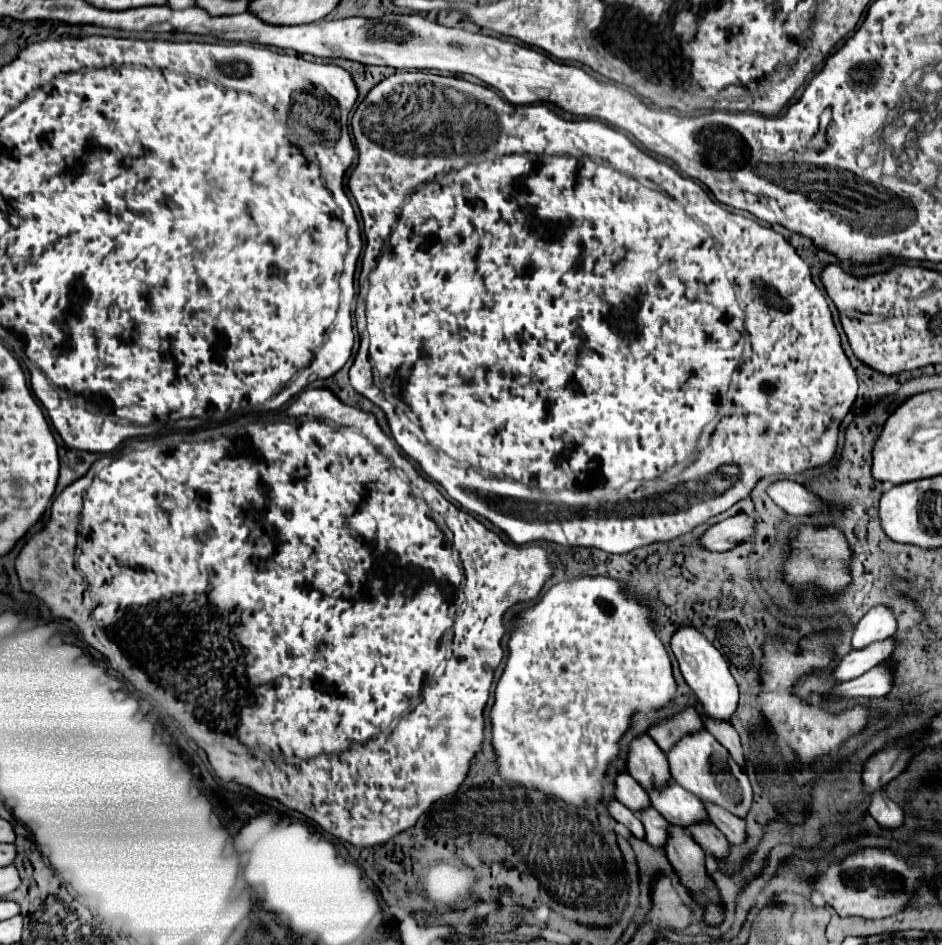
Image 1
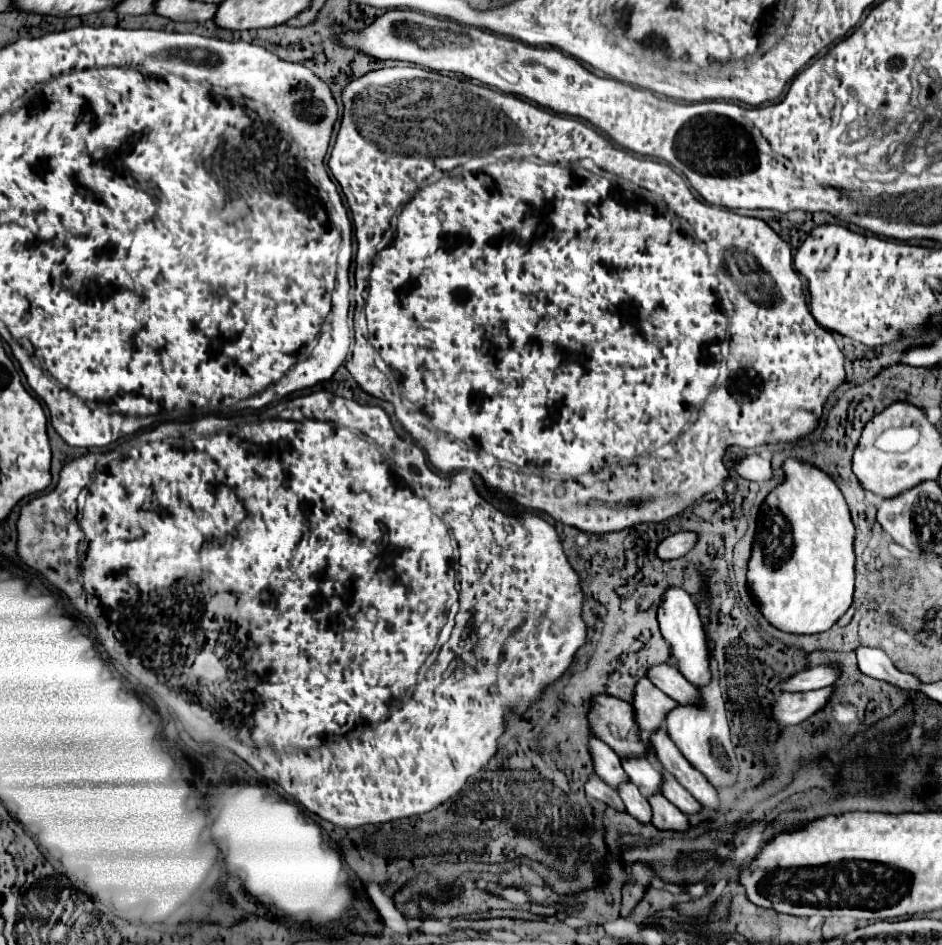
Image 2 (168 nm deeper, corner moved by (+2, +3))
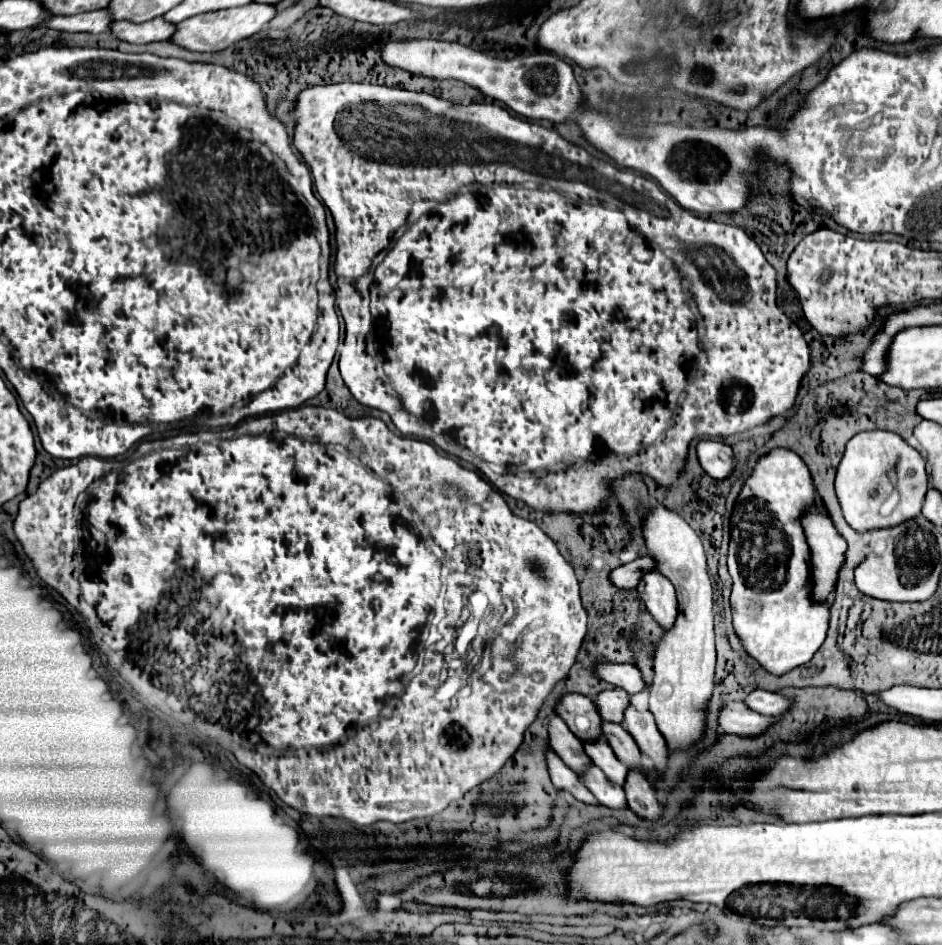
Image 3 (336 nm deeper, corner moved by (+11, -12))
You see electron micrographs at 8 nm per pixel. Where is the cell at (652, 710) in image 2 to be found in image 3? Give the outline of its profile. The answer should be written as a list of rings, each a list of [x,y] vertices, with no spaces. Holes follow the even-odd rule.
[[[613,688],[613,690],[603,690],[595,696],[595,706],[597,712],[601,714],[603,720],[609,722],[617,722],[621,724],[623,720],[623,710],[629,704],[629,694],[621,688]]]

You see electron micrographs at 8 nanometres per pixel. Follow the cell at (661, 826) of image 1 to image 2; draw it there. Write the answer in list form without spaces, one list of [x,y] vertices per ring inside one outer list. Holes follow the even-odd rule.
[[[624,783],[618,787],[618,793],[626,805],[626,811],[640,823],[648,825],[652,821],[652,809],[650,803],[638,793],[638,787],[634,783]]]

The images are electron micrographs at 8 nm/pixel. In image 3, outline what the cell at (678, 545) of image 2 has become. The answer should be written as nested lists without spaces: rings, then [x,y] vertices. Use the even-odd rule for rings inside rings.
[[[645,556],[645,558],[637,558],[629,564],[623,564],[615,570],[611,570],[609,574],[609,580],[613,586],[617,586],[619,590],[631,590],[635,588],[635,584],[641,580],[641,576],[645,572],[649,572],[649,568],[655,568],[657,564],[653,564],[651,556]]]

